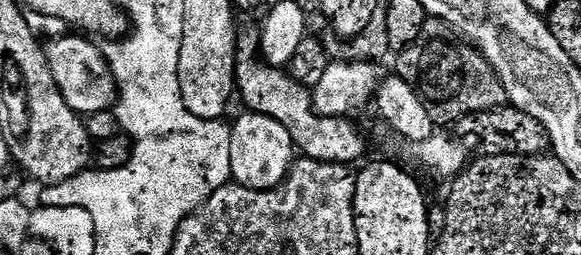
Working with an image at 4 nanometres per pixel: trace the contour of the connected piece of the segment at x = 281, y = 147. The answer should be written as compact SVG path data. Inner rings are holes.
M245 112L237 123L232 123L231 129L233 132L232 181L236 185L248 187L249 190L271 190L280 186L295 161L295 143L289 129L271 116L252 112Z

